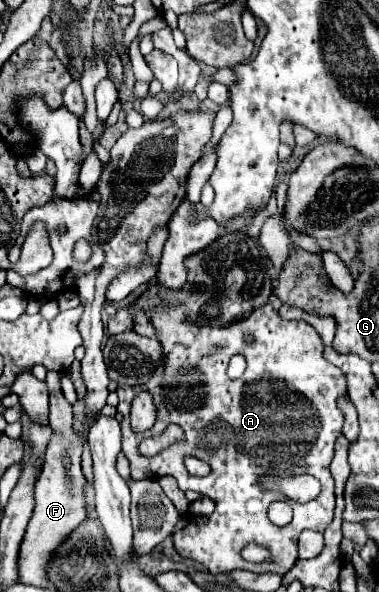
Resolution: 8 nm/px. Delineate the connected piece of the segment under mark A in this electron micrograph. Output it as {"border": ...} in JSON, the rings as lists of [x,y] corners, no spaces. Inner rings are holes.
{"border":[[[267,303],[261,309],[253,311],[247,319],[241,319],[229,327],[195,327],[187,323],[183,307],[173,307],[169,311],[149,311],[147,317],[159,331],[159,341],[163,345],[163,365],[157,367],[153,373],[151,381],[141,385],[143,391],[151,391],[155,397],[155,405],[159,407],[157,411],[157,421],[153,429],[147,433],[131,433],[129,427],[129,407],[133,397],[139,393],[139,385],[129,387],[129,385],[119,385],[117,395],[119,395],[119,405],[117,411],[123,413],[121,421],[121,431],[123,431],[123,453],[131,463],[131,477],[133,479],[143,479],[143,477],[163,477],[163,475],[173,475],[179,483],[179,489],[187,491],[193,489],[205,497],[211,497],[215,501],[215,511],[209,517],[199,517],[199,515],[183,515],[173,531],[173,541],[175,549],[179,555],[189,557],[199,561],[211,575],[217,573],[231,573],[235,569],[247,569],[253,573],[265,573],[265,571],[275,571],[279,575],[285,575],[297,557],[297,537],[305,529],[313,531],[325,531],[325,527],[333,519],[333,509],[335,509],[335,495],[333,495],[333,479],[329,473],[329,463],[333,459],[333,445],[335,439],[341,433],[345,415],[339,407],[339,399],[345,397],[349,399],[347,393],[347,377],[343,375],[341,369],[331,365],[323,357],[323,341],[319,333],[305,321],[283,321],[277,311]],[[245,335],[251,335],[251,341],[245,341]],[[233,355],[243,355],[247,361],[247,369],[243,377],[239,379],[229,379],[227,377],[227,365]],[[183,375],[195,375],[195,383],[183,383]],[[169,423],[177,423],[183,427],[187,441],[177,443],[155,457],[145,457],[139,453],[139,443],[147,437],[159,435]],[[213,431],[229,431],[225,437],[225,443],[219,447],[207,447],[209,433]],[[185,457],[201,457],[211,465],[211,473],[207,477],[193,477],[185,469]],[[297,473],[309,473],[315,479],[321,481],[321,493],[313,503],[307,505],[291,505],[293,507],[293,521],[285,527],[277,527],[267,519],[267,507],[273,501],[287,501],[283,493],[273,493],[273,491],[263,491],[257,485],[259,475],[297,475]],[[247,543],[257,543],[265,547],[271,555],[269,561],[265,563],[249,563],[241,557],[241,551],[245,549]]]}

